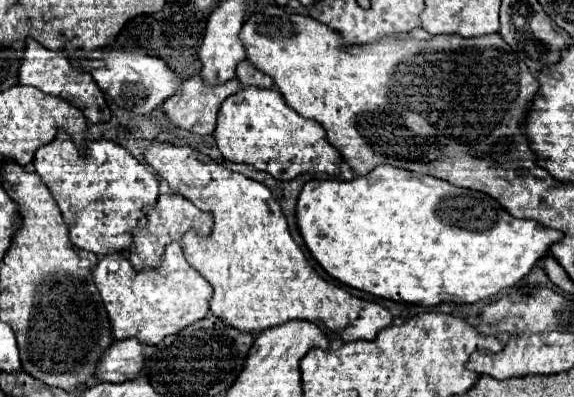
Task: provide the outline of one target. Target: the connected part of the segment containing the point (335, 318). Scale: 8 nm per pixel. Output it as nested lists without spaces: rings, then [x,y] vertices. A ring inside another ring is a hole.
[[[148,141],[146,149],[146,163],[162,177],[168,181],[170,189],[174,193],[180,193],[188,201],[192,201],[200,211],[212,213],[214,225],[212,225],[212,235],[210,237],[198,237],[194,233],[186,233],[182,239],[184,255],[186,261],[212,285],[214,293],[210,299],[210,311],[218,319],[222,319],[226,325],[236,327],[244,333],[262,333],[264,329],[282,325],[292,319],[302,319],[320,325],[320,329],[330,331],[330,333],[340,333],[342,341],[358,341],[358,339],[368,339],[372,341],[378,331],[388,327],[392,323],[392,313],[378,303],[372,301],[362,301],[354,295],[350,295],[346,289],[326,283],[310,265],[302,249],[294,243],[288,231],[288,223],[284,213],[280,211],[276,199],[270,195],[268,187],[252,181],[240,173],[234,173],[218,163],[214,163],[210,157],[202,155],[200,151],[192,147],[176,147],[168,143],[156,143]]]

